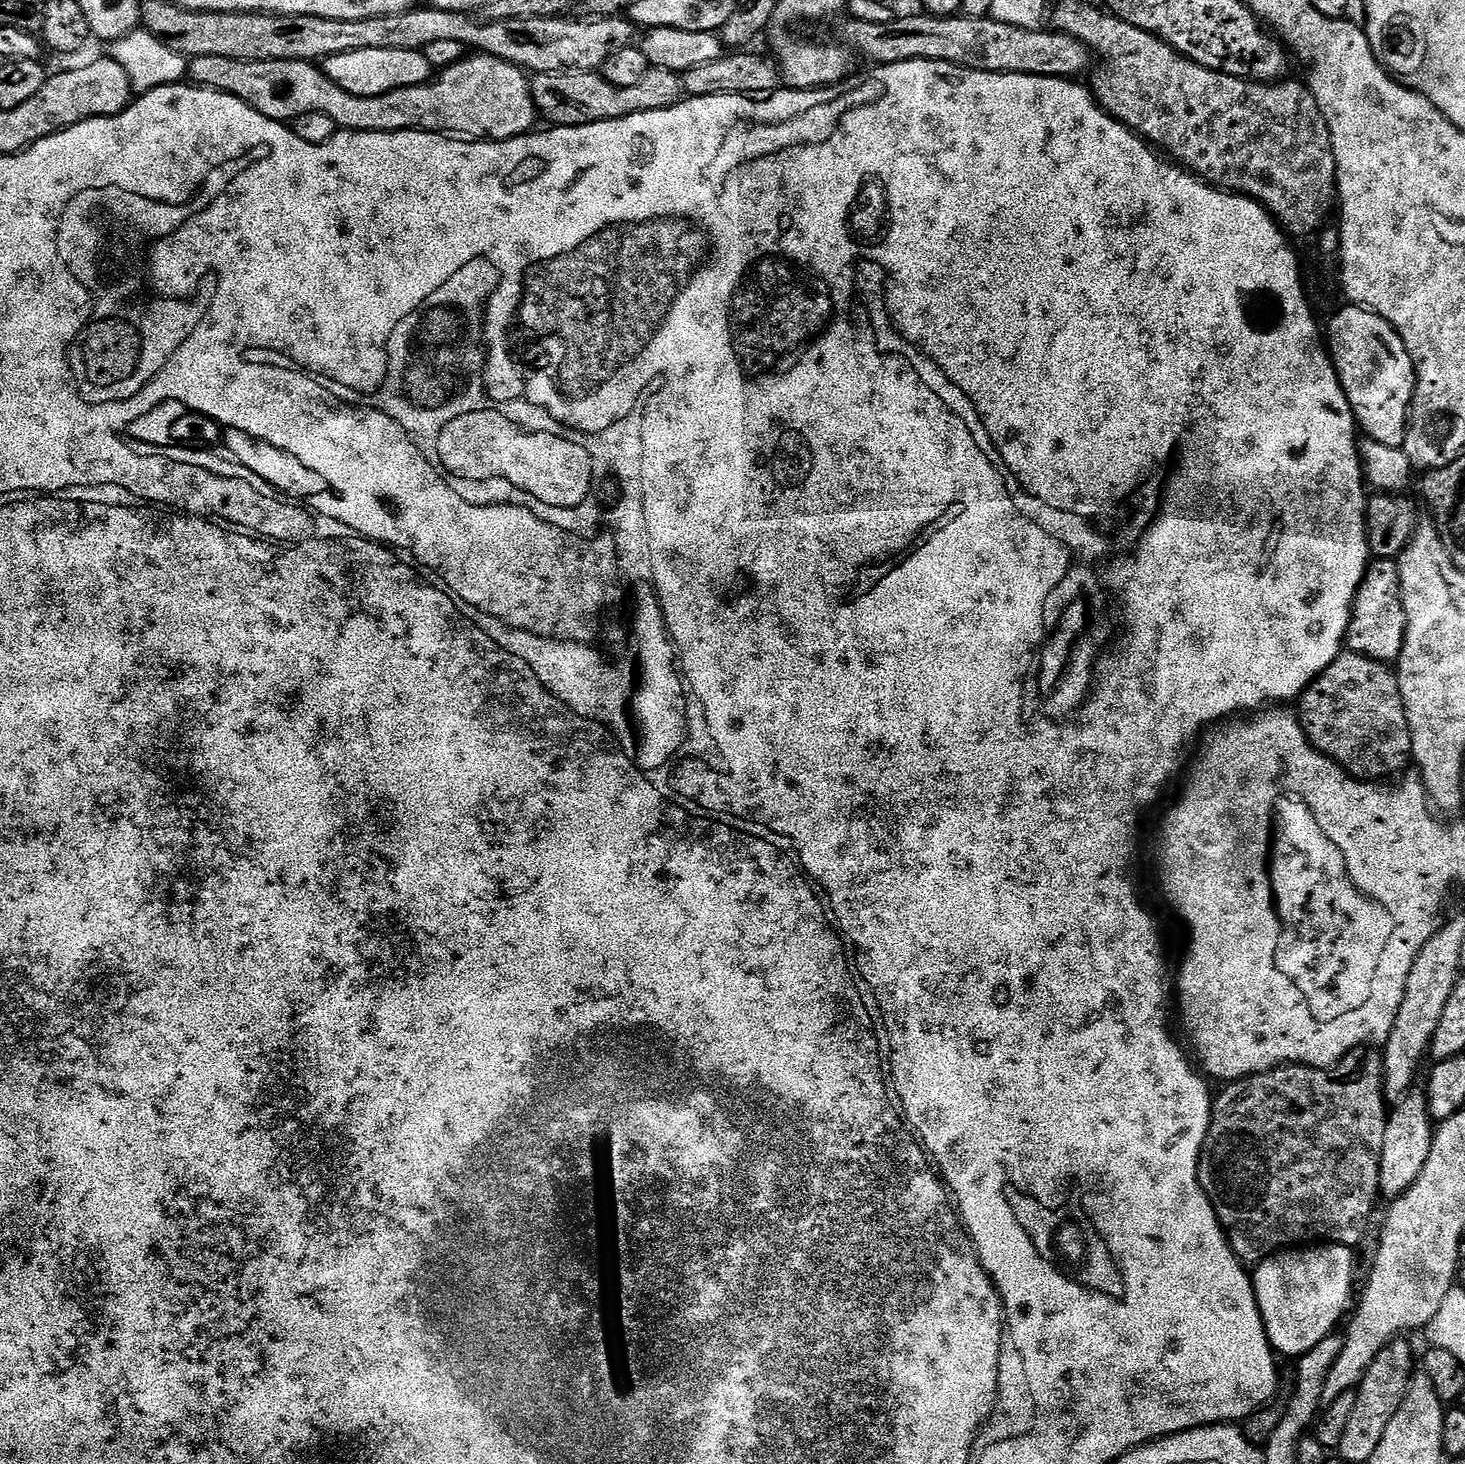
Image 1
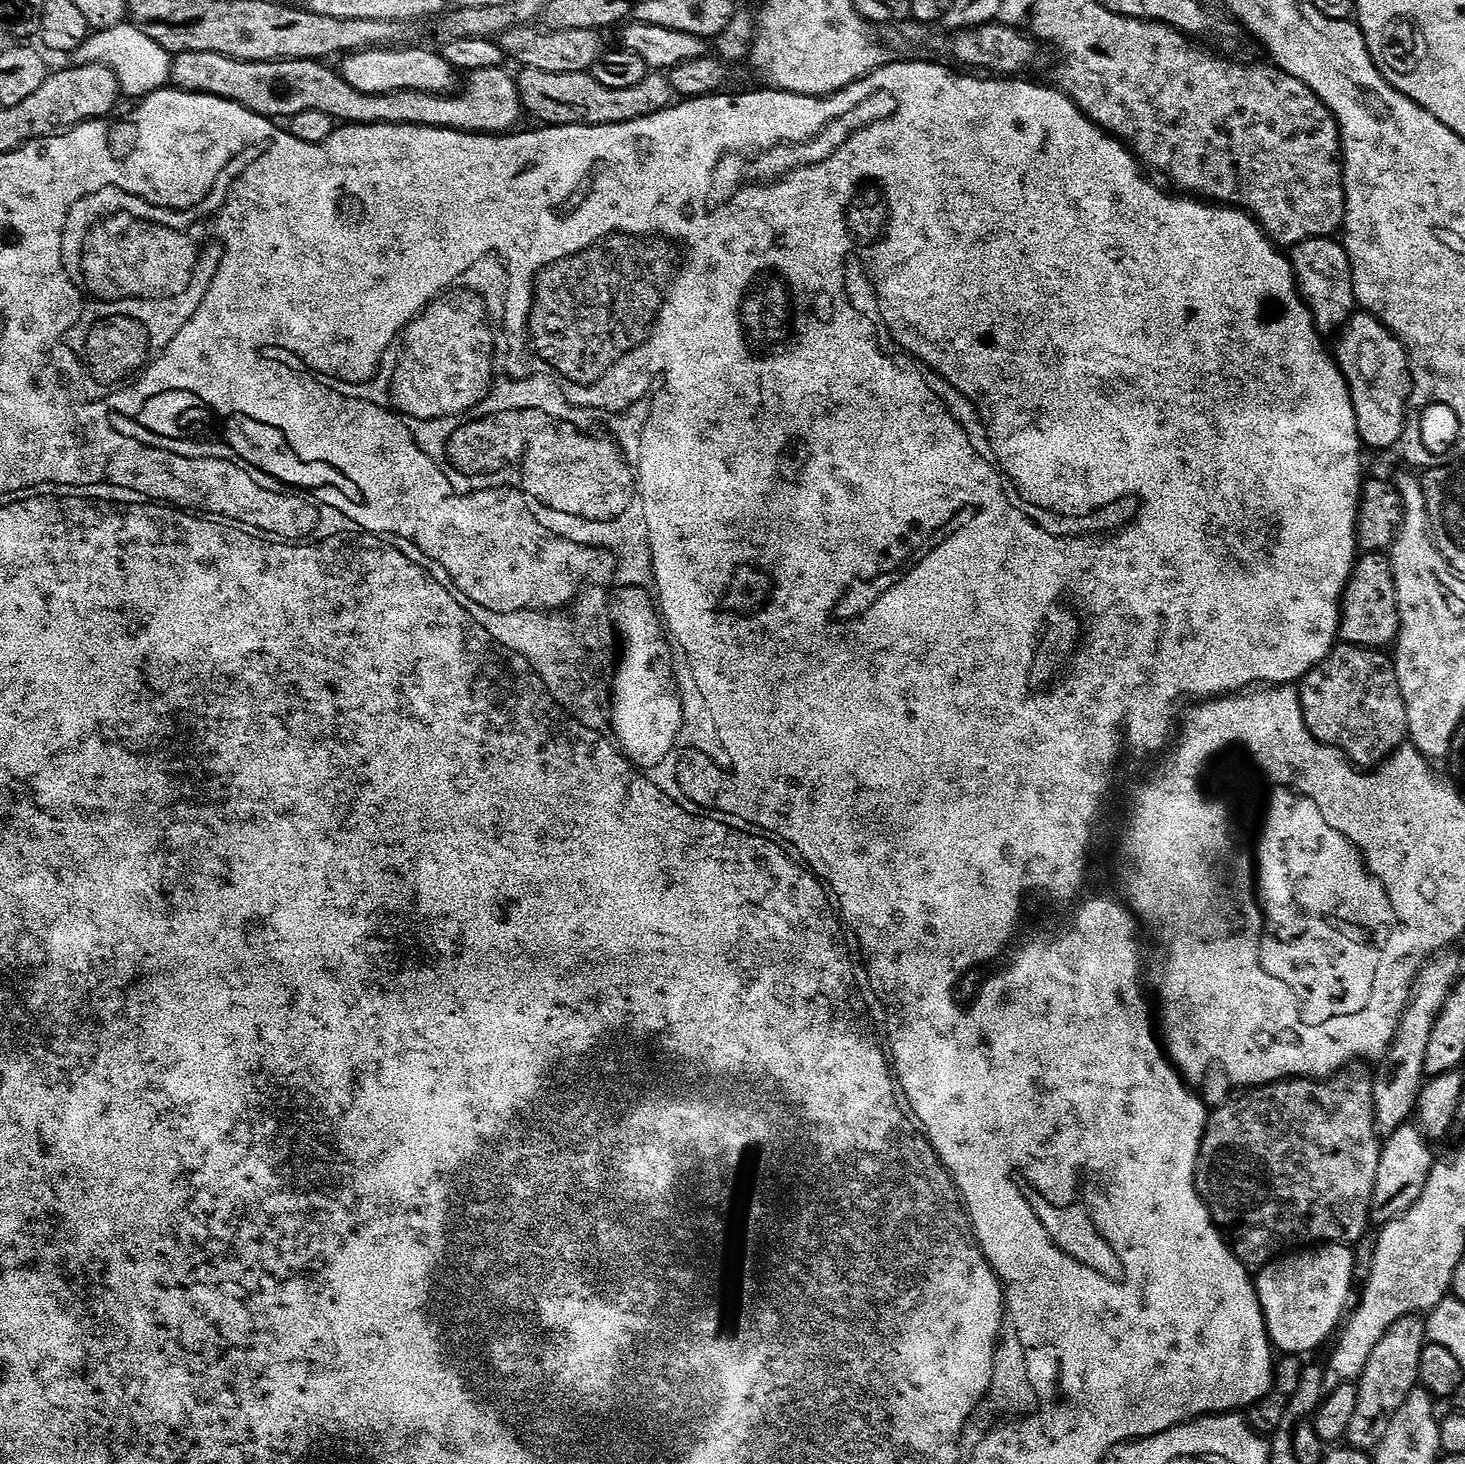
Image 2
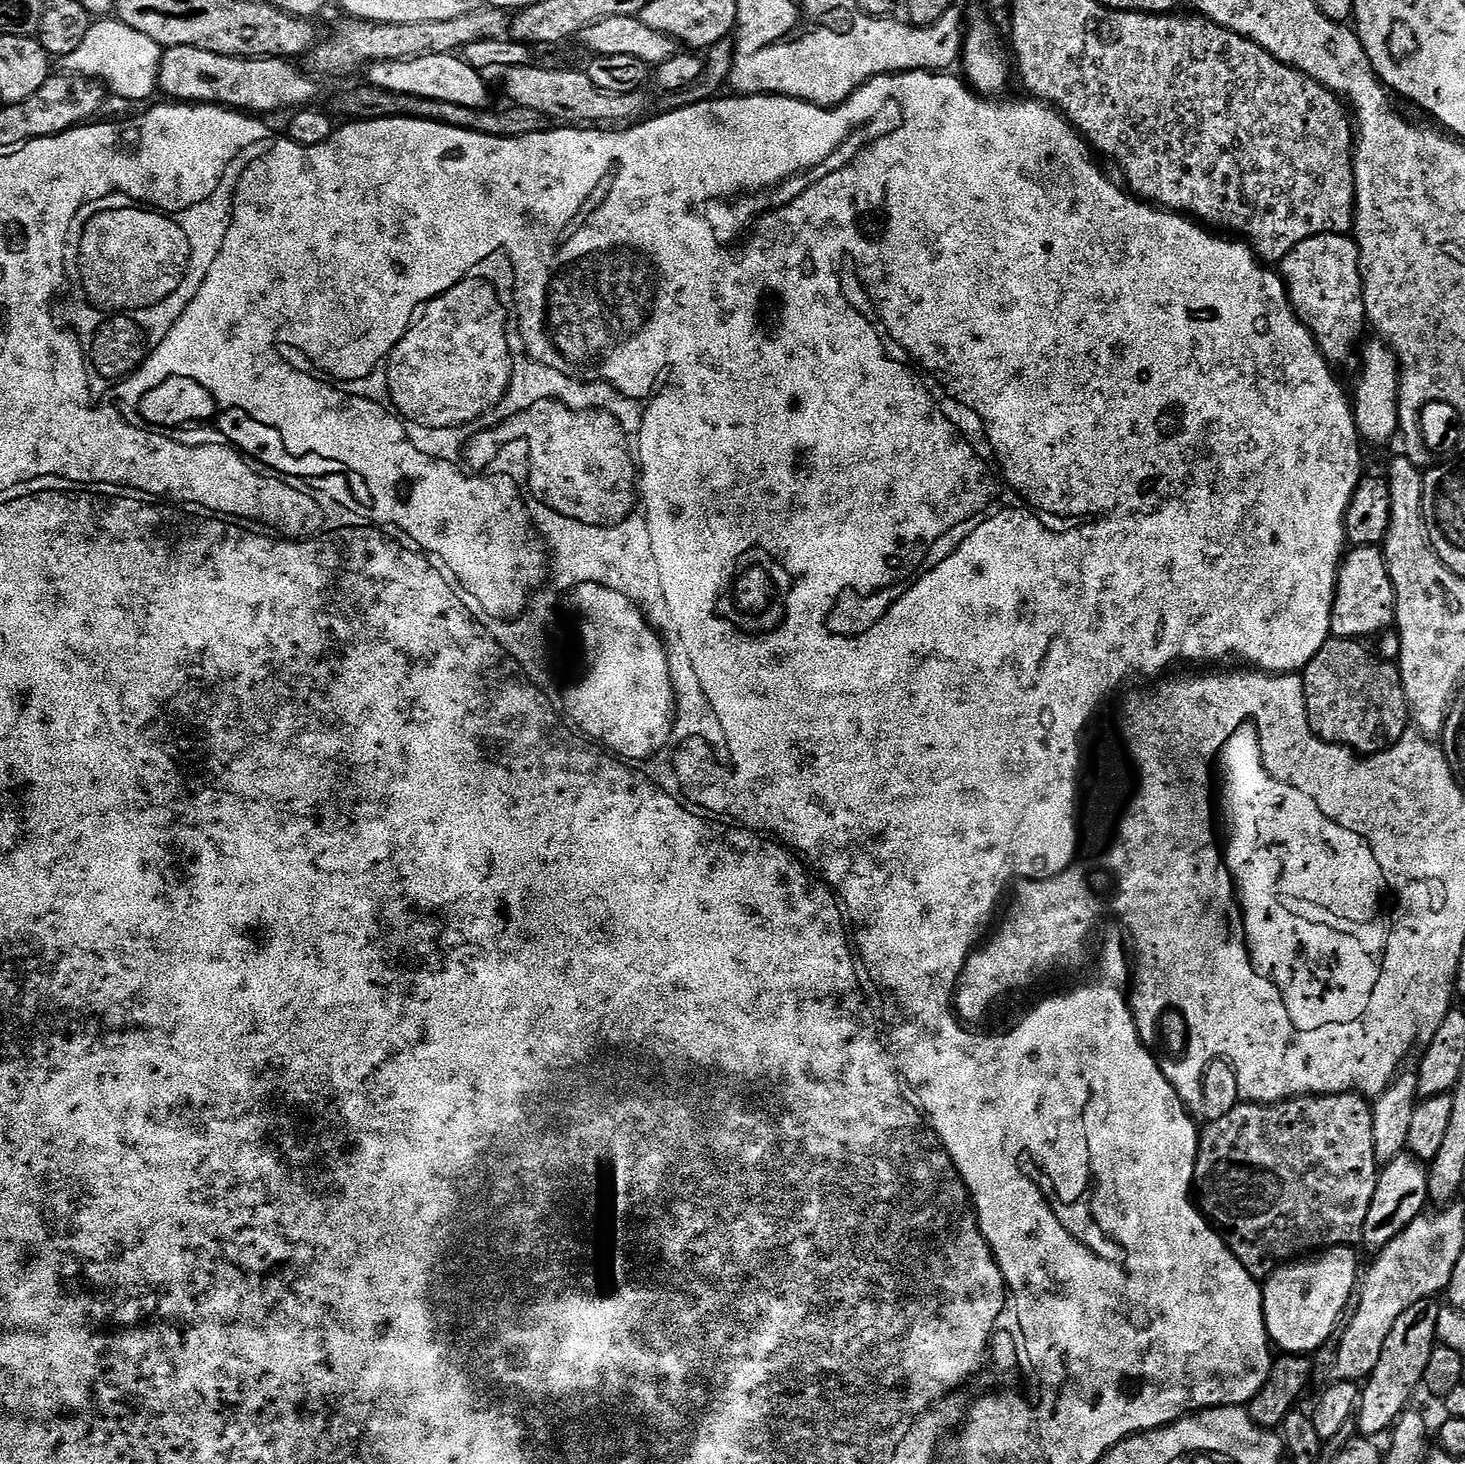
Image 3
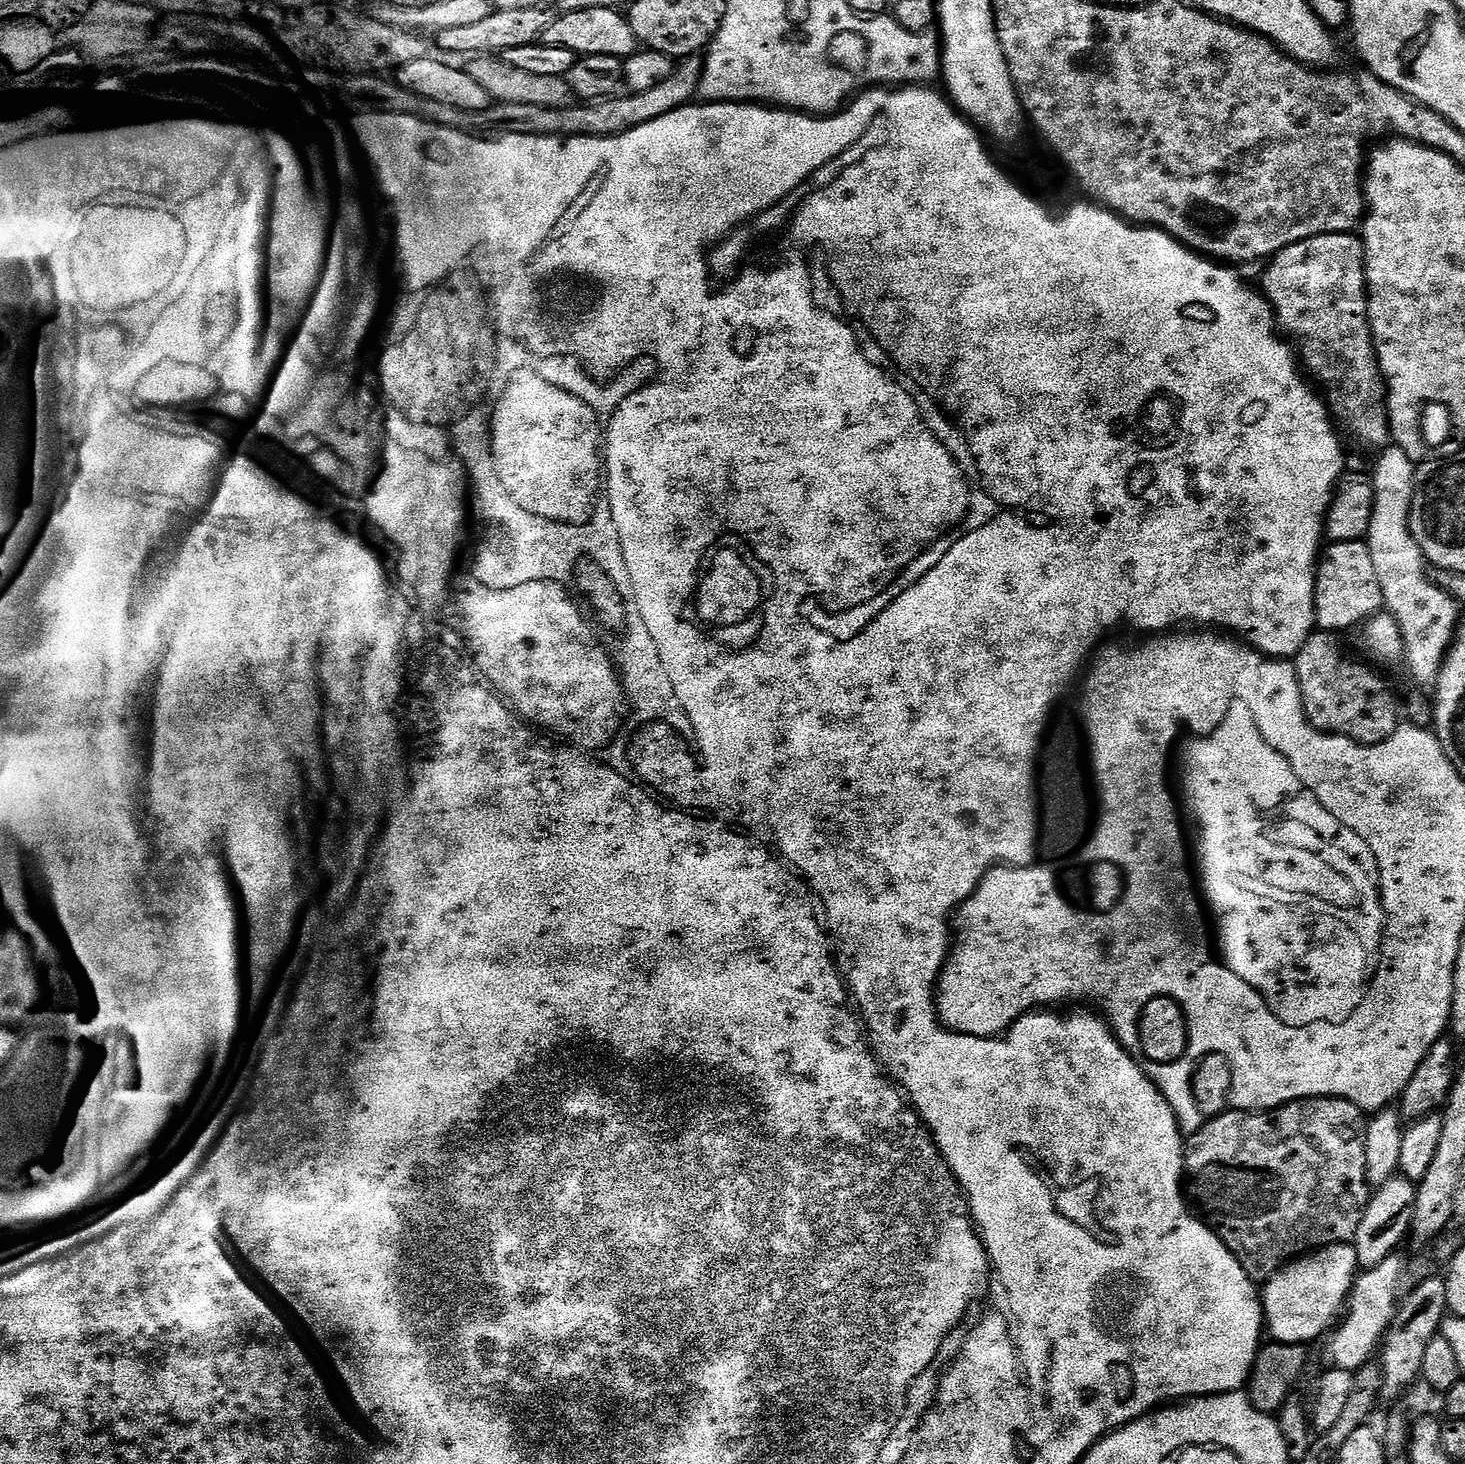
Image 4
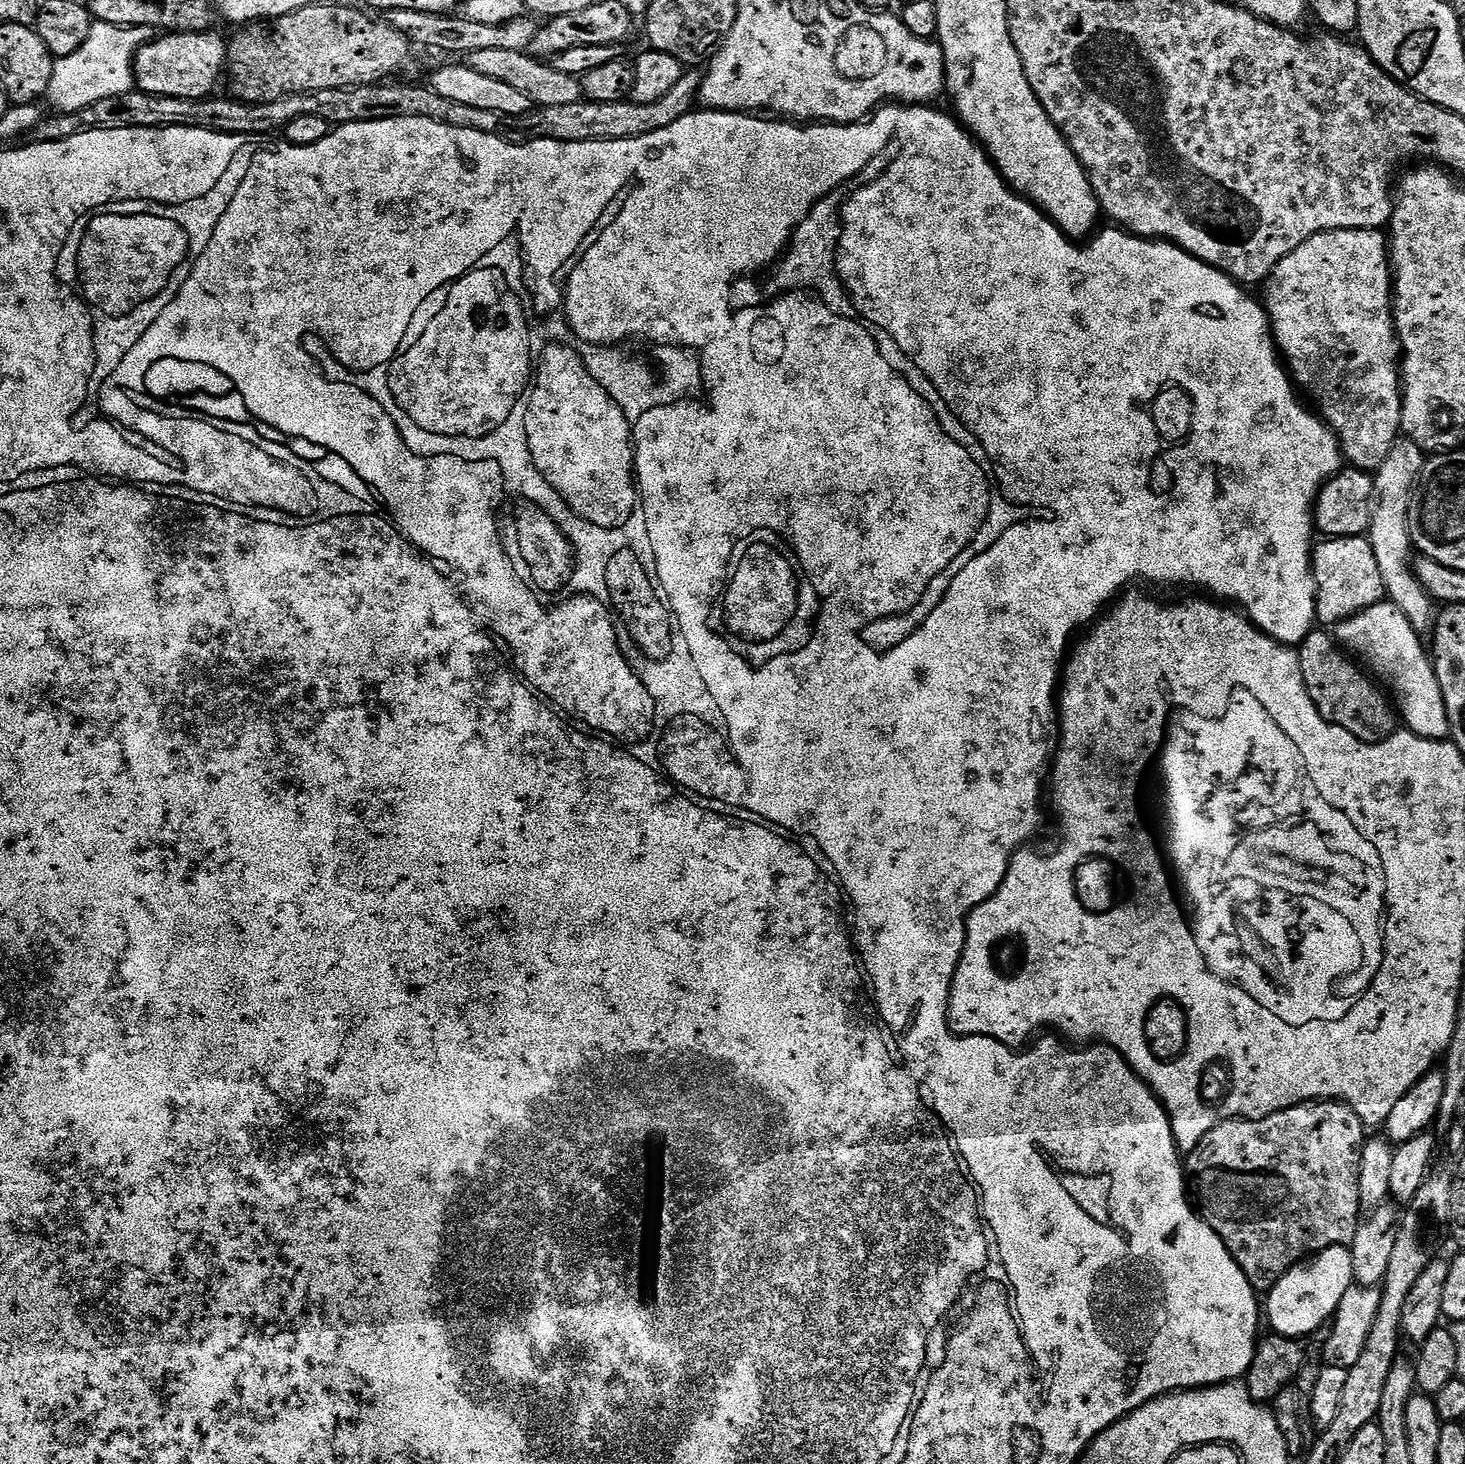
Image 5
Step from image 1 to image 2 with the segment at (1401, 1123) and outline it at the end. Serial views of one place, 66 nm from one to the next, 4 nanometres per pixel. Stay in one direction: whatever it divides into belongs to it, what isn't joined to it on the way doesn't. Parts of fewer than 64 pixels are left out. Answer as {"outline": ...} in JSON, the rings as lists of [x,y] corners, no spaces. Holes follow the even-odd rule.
{"outline":[[[1415,1123],[1403,1124],[1398,1130],[1387,1135],[1380,1150],[1380,1161],[1378,1162],[1378,1178],[1374,1182],[1374,1194],[1372,1195],[1371,1223],[1383,1226],[1394,1222],[1418,1198],[1422,1198],[1422,1190],[1426,1190],[1426,1182],[1432,1173],[1434,1155],[1430,1149],[1429,1141],[1424,1139],[1420,1129]]]}

